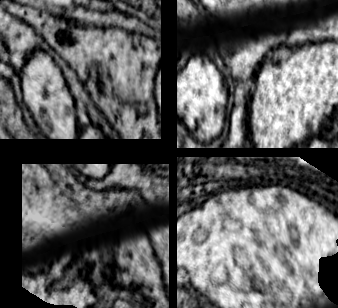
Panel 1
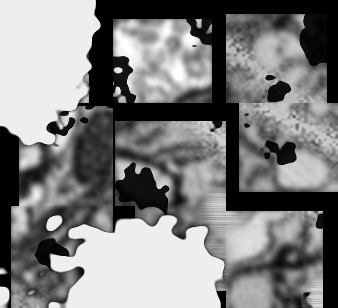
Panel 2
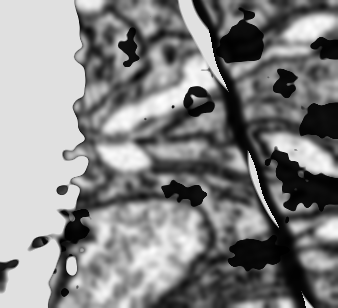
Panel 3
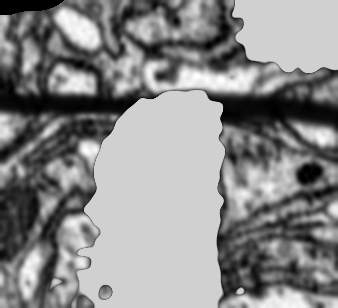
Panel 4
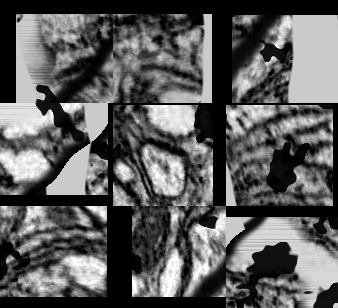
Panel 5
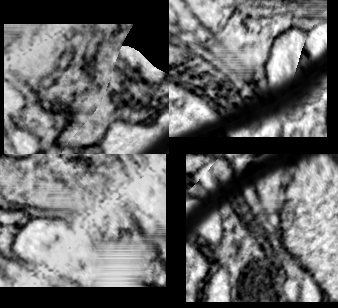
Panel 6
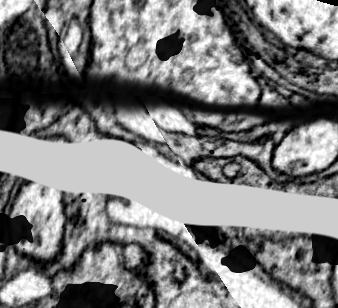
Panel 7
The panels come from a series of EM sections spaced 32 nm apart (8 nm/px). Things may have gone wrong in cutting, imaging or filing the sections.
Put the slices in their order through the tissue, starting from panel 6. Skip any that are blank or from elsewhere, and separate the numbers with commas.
6, 2, 3, 5, 4, 1, 7

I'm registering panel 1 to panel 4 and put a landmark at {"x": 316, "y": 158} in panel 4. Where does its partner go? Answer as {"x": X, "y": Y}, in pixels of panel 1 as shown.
{"x": 56, "y": 47}

